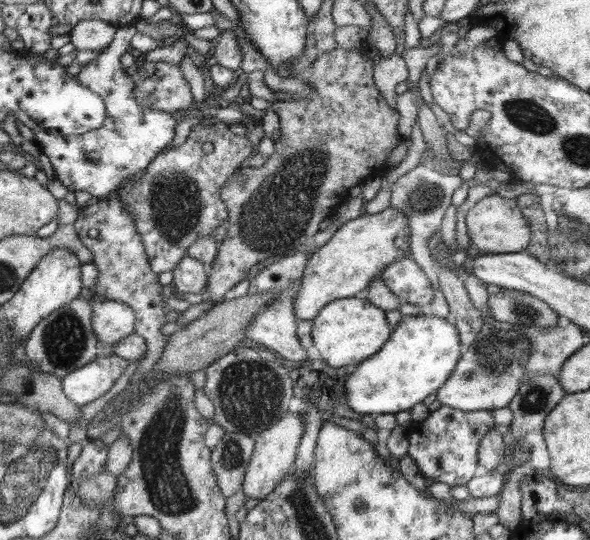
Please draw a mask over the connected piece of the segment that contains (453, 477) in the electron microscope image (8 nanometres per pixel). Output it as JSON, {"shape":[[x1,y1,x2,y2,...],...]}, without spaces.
{"shape":[[441,406,432,411,426,420,413,421,408,427,409,447,407,455,418,465,424,480,430,478,450,486,468,485,476,472,476,450,482,436,499,429,493,410,463,411]]}

